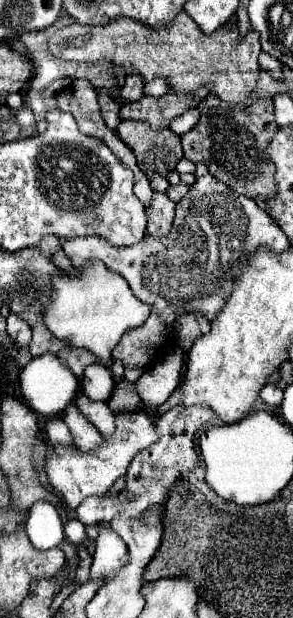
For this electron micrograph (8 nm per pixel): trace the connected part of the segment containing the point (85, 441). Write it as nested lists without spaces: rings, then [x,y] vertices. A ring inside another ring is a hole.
[[[71,403],[71,405],[65,409],[63,421],[69,425],[77,449],[89,453],[89,451],[95,451],[95,449],[103,443],[101,433],[81,415],[81,411],[77,411],[75,403]]]

